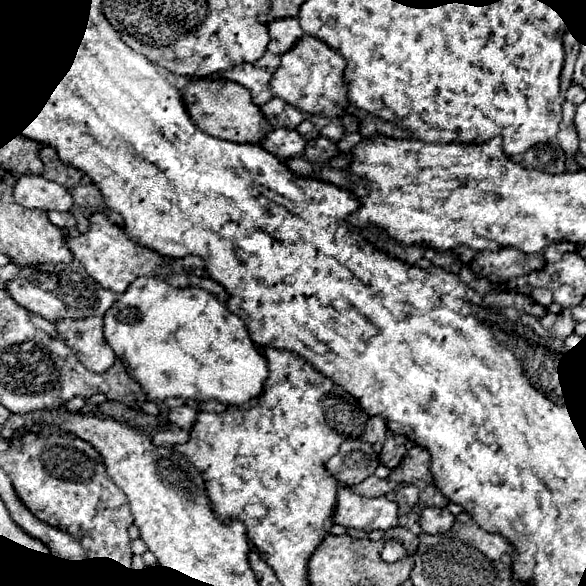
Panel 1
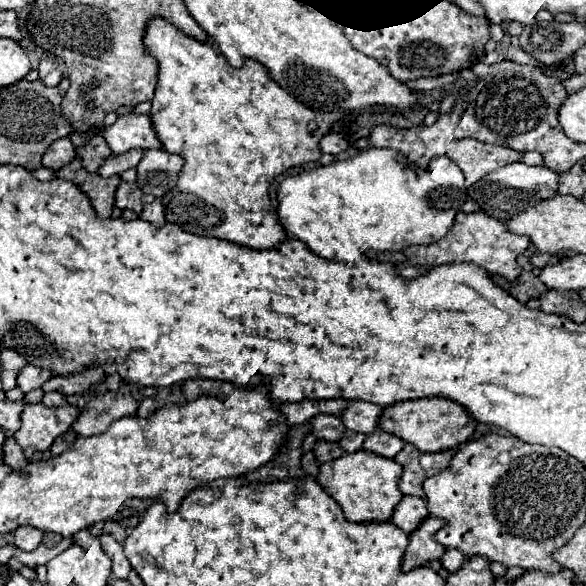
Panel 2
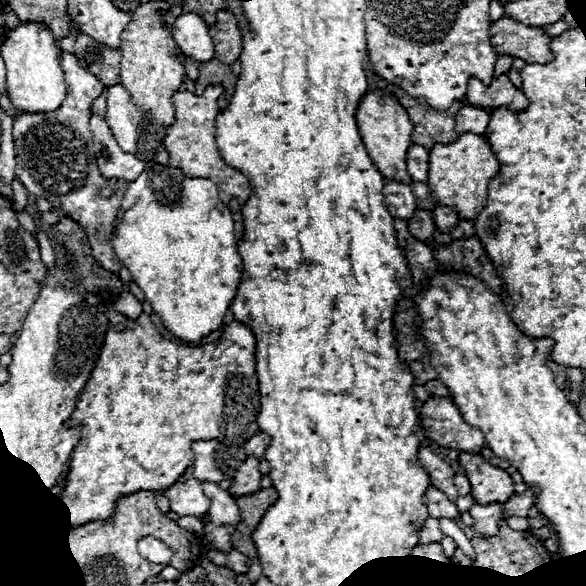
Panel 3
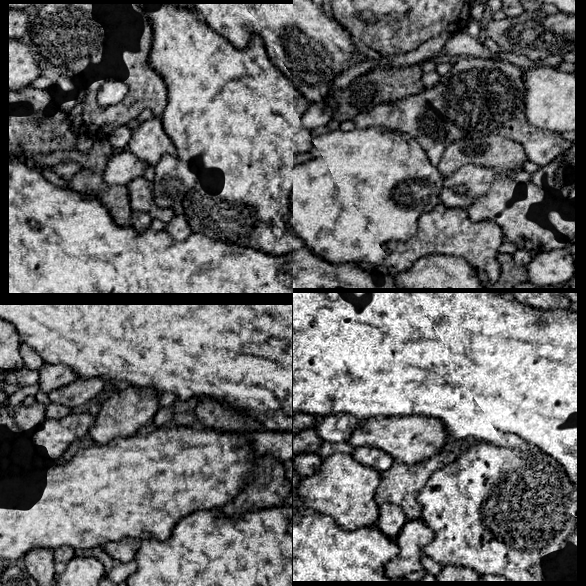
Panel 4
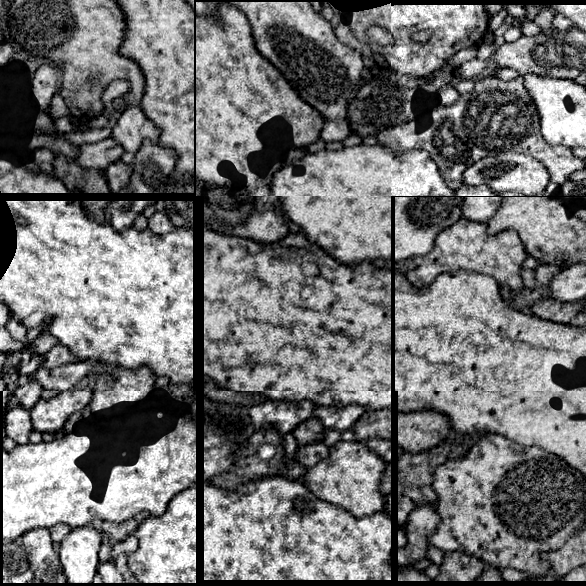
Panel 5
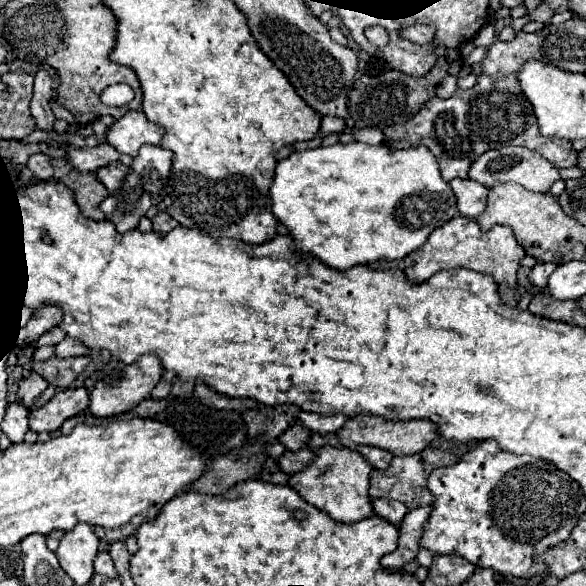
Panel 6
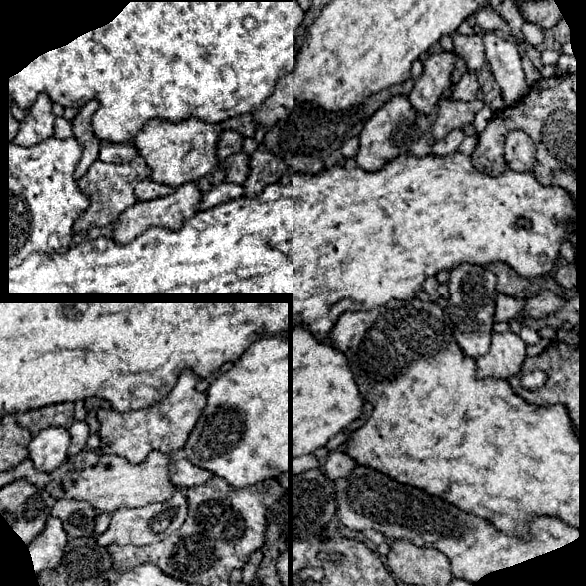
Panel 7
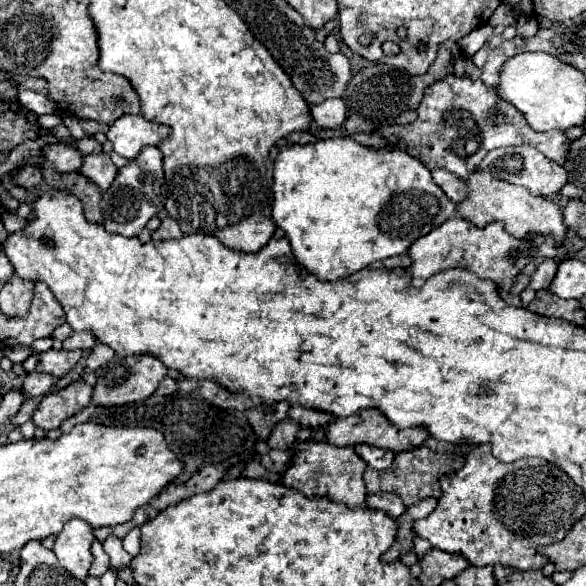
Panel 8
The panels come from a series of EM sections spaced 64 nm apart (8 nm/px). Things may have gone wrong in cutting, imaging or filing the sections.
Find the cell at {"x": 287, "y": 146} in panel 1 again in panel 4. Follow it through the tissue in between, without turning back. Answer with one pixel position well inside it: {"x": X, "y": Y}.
{"x": 337, "y": 430}

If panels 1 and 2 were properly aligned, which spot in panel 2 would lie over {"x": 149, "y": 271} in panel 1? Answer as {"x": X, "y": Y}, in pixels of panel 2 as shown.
{"x": 441, "y": 246}

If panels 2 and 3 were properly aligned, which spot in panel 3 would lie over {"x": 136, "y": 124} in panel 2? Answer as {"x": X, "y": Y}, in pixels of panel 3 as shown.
{"x": 174, "y": 493}

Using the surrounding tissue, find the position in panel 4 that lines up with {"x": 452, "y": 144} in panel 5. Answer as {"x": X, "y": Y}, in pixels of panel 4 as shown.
{"x": 434, "y": 124}

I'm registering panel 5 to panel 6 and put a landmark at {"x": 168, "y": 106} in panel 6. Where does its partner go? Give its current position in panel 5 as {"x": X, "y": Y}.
{"x": 166, "y": 104}

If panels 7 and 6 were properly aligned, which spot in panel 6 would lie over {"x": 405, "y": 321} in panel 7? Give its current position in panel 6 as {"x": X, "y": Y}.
{"x": 202, "y": 211}

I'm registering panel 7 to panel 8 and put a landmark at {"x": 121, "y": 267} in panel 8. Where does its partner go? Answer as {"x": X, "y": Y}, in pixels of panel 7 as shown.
{"x": 446, "y": 233}

